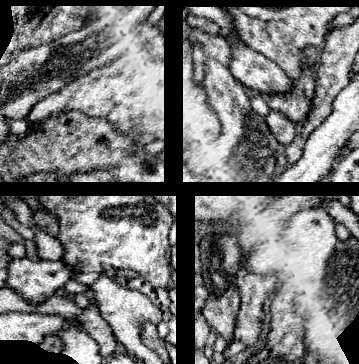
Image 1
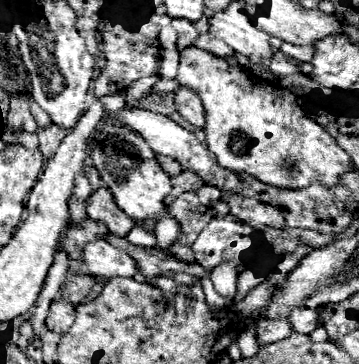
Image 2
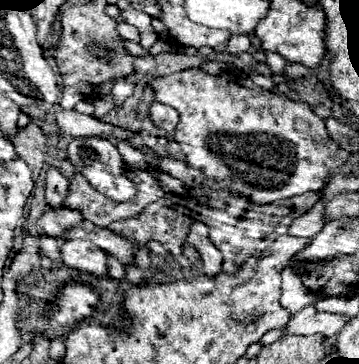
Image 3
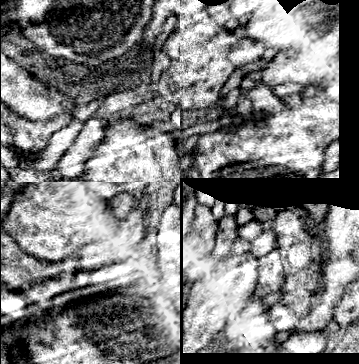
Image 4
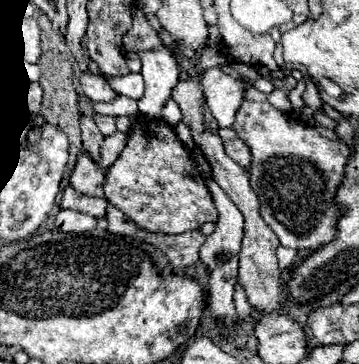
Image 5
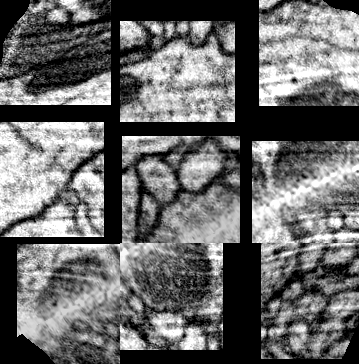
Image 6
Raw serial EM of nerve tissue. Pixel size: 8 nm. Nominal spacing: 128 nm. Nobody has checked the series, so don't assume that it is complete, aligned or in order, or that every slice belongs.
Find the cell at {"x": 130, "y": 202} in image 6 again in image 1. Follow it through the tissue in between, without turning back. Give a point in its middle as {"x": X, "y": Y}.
{"x": 110, "y": 229}

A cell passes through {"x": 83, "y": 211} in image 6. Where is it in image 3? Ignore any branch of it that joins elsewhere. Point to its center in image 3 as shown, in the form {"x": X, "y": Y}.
{"x": 237, "y": 46}

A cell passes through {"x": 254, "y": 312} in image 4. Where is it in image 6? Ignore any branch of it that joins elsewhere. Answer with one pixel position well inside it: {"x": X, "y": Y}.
{"x": 194, "y": 341}

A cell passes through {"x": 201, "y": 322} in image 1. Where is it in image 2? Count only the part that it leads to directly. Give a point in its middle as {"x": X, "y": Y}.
{"x": 188, "y": 2}

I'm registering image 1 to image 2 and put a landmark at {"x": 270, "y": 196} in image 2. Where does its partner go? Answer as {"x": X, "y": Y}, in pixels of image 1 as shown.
{"x": 110, "y": 141}

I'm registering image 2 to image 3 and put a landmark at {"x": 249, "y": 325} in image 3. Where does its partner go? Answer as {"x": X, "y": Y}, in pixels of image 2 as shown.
{"x": 244, "y": 325}

